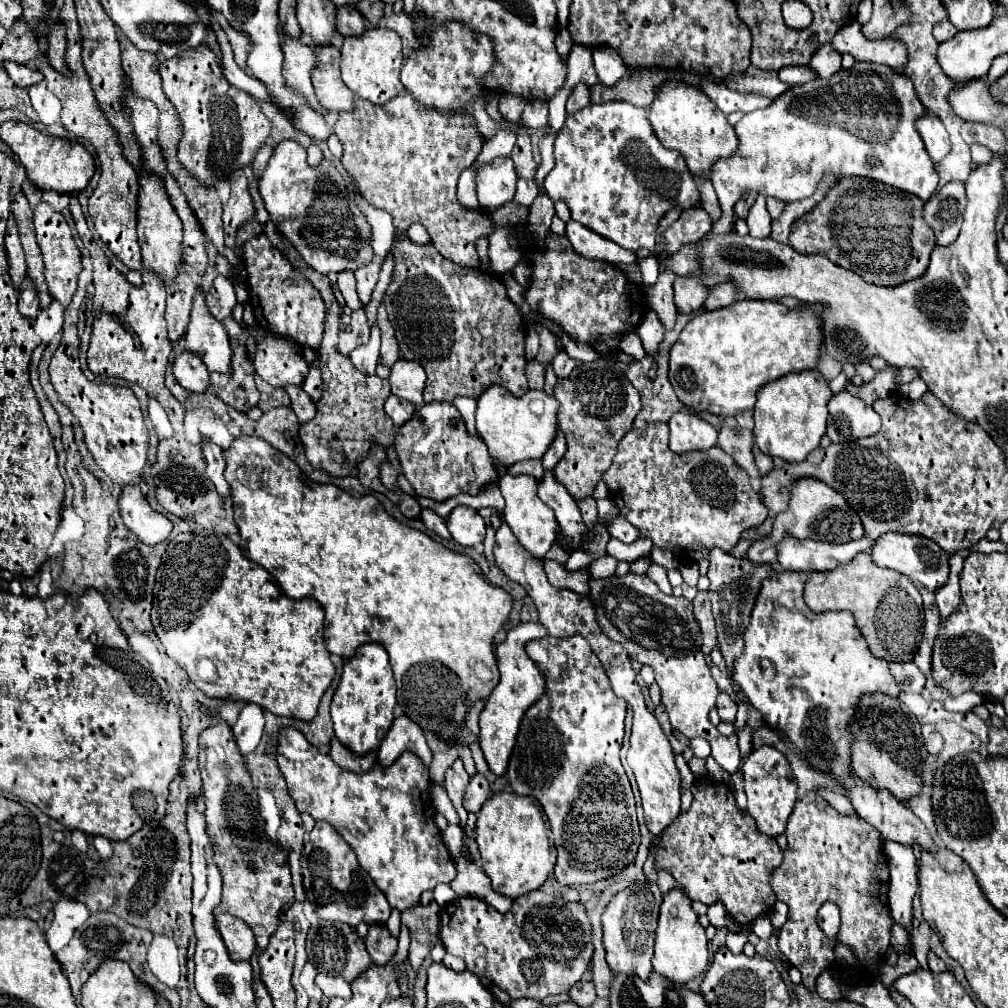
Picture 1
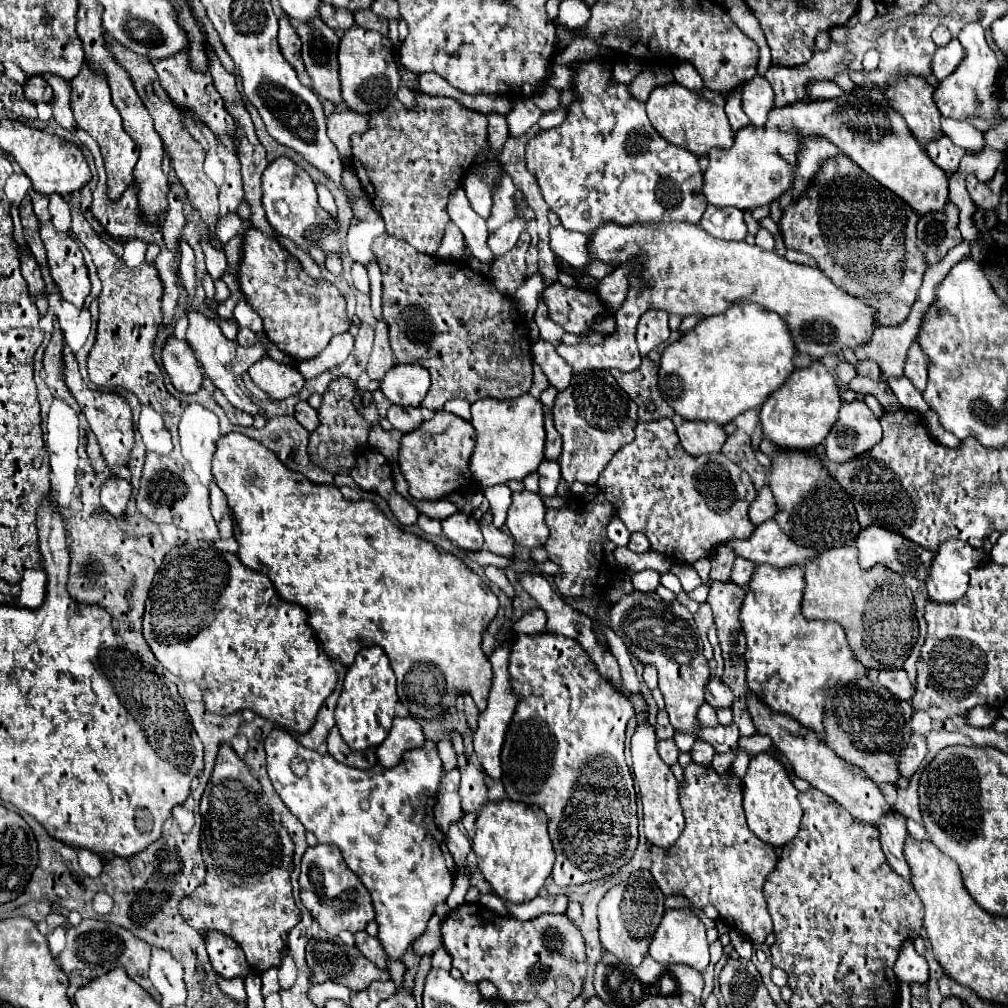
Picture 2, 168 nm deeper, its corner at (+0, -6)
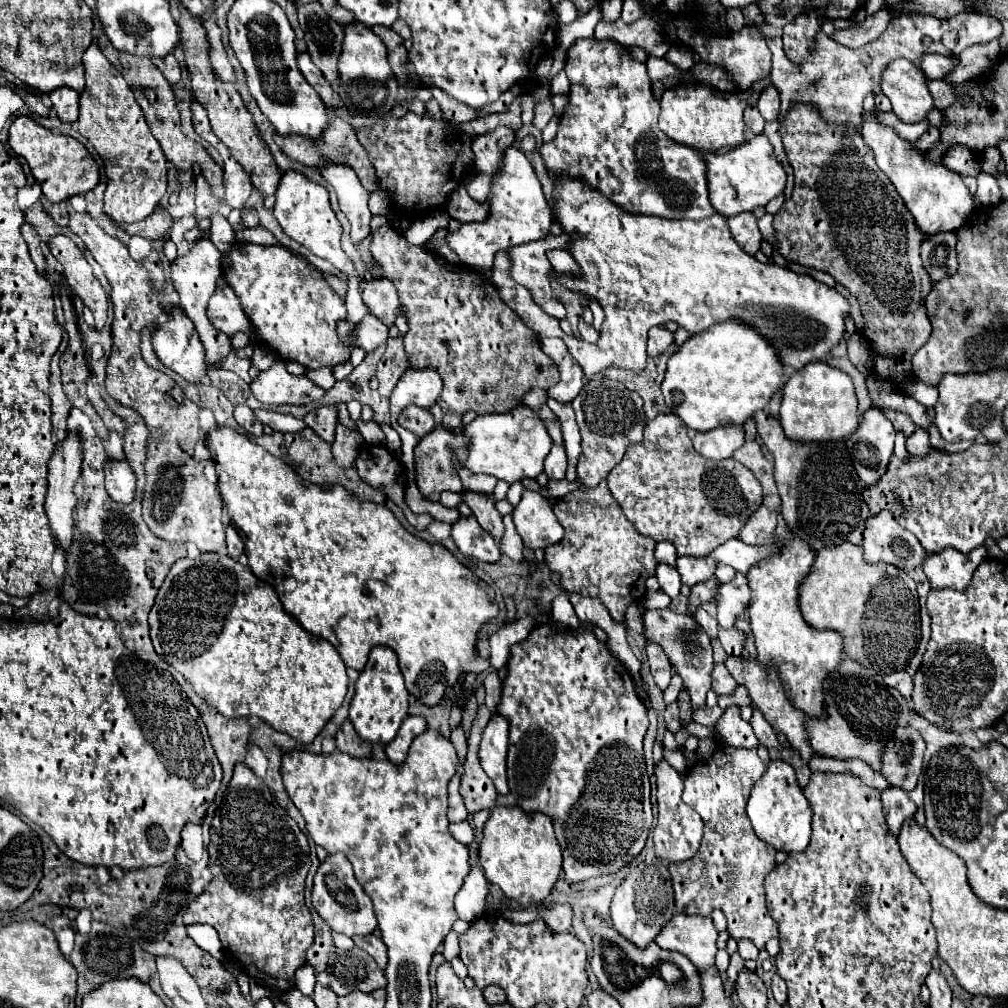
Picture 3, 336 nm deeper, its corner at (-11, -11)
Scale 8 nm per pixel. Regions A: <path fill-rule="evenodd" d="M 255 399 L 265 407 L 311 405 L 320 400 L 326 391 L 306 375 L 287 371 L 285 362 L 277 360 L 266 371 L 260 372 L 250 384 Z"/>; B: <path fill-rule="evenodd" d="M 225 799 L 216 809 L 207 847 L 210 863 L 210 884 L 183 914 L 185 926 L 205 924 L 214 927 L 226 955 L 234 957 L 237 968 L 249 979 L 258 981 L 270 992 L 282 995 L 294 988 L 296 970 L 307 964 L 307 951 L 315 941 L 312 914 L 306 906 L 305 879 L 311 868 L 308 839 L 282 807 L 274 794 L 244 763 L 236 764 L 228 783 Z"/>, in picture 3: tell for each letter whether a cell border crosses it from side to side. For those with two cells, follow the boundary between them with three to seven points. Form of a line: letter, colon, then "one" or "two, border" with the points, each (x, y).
A: one
B: one

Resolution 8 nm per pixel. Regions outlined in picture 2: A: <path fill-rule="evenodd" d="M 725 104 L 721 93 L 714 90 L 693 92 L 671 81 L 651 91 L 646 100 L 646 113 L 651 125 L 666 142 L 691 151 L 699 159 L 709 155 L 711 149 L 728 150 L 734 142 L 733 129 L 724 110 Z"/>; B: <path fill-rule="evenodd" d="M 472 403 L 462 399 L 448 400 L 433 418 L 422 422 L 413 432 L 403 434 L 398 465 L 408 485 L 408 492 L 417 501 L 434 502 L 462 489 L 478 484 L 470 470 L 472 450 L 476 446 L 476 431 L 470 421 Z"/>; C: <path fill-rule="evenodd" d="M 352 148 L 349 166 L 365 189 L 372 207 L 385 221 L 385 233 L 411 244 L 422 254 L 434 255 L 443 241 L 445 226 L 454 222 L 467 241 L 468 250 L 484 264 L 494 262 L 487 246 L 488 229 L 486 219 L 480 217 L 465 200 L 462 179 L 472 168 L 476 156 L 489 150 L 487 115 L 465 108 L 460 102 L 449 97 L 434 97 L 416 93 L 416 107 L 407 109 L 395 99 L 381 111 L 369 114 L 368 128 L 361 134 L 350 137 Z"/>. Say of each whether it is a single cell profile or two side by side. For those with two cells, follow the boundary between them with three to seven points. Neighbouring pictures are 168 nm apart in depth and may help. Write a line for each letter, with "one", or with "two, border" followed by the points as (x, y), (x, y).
A: one
B: two, border (442, 410), (455, 413), (469, 421)
C: two, border (460, 185), (449, 196), (447, 202), (447, 212), (450, 221)

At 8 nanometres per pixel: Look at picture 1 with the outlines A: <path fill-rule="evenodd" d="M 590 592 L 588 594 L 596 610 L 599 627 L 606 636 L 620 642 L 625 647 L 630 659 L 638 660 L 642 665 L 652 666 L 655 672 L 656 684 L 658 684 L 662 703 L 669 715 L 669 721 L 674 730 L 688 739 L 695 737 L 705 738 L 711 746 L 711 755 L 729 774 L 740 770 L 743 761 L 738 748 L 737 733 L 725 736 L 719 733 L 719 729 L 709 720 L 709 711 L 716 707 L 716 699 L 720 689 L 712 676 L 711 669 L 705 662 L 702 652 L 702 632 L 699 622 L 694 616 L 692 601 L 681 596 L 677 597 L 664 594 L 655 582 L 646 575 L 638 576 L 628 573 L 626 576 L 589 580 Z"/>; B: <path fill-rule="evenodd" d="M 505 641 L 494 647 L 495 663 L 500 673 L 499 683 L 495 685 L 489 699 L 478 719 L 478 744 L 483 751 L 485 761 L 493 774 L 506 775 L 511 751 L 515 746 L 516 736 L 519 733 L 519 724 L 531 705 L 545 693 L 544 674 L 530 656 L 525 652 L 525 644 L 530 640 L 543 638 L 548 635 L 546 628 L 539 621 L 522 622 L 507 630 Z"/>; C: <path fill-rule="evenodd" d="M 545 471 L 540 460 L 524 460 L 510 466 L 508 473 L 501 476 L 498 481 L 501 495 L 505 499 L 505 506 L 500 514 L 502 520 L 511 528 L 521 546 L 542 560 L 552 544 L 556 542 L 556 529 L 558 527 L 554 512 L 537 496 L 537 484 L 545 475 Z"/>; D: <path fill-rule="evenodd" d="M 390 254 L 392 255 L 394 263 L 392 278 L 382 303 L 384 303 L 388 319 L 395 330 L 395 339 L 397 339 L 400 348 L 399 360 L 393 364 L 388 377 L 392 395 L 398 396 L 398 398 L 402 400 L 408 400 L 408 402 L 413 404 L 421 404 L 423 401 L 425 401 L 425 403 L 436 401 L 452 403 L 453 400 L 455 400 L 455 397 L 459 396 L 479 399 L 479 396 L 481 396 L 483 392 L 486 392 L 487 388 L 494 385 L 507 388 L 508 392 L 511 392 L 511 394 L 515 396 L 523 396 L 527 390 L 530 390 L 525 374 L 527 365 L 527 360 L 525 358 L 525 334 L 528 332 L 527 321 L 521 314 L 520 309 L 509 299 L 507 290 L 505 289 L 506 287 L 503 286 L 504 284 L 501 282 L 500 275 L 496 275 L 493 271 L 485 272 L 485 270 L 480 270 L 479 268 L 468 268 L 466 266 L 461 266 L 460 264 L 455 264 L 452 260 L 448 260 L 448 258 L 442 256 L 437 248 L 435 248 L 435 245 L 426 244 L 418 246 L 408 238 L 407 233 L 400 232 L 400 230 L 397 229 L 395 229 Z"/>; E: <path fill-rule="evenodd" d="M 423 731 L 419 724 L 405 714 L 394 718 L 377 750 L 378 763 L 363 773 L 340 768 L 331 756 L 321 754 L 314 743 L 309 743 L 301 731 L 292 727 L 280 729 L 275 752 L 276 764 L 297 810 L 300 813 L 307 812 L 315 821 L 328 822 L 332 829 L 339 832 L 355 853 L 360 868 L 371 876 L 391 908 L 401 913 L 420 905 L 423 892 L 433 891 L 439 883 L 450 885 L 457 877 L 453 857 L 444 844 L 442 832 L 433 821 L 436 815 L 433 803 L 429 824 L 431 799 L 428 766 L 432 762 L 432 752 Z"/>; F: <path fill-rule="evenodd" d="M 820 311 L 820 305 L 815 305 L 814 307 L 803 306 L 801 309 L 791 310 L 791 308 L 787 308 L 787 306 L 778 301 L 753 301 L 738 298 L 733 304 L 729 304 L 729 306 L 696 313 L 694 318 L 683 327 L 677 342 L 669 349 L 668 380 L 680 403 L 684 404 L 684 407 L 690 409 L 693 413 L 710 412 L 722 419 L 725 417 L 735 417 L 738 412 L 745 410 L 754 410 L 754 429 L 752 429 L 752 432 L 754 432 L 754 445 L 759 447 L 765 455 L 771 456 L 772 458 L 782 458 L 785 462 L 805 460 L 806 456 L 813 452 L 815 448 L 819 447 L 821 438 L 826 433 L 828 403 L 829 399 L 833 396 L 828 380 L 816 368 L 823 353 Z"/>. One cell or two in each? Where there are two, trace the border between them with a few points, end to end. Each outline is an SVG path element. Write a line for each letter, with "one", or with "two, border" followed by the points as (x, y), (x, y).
A: one
B: one
C: two, border (508, 473), (527, 473), (538, 480)
D: two, border (400, 357), (414, 359), (424, 369), (426, 375), (422, 396), (424, 400)
E: two, border (377, 763), (383, 766), (389, 765), (403, 751), (408, 750), (412, 751), (427, 766)
F: two, border (815, 368), (791, 372), (762, 386), (755, 395), (754, 409)

